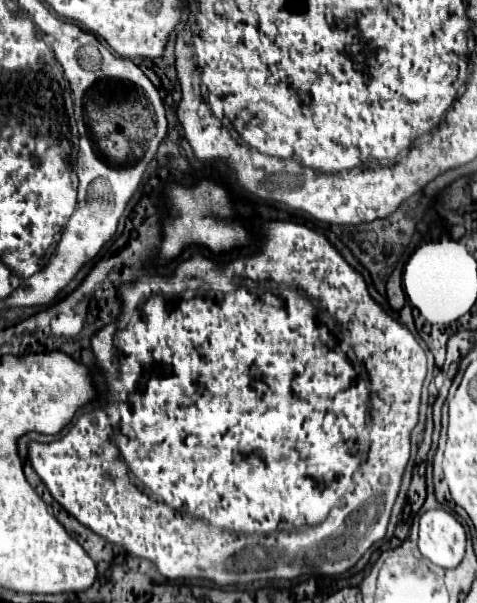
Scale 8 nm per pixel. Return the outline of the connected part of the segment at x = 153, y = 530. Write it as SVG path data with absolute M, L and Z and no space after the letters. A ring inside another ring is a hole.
M267 223L267 225L263 225L261 227L261 251L259 253L255 253L257 255L257 259L261 257L263 261L257 261L257 265L255 265L255 261L253 261L253 269L249 267L249 265L245 265L245 259L239 259L239 261L233 261L233 287L235 287L235 283L237 281L241 281L243 277L243 273L247 273L247 277L251 279L251 275L253 275L253 283L263 283L263 279L267 281L267 279L273 279L275 281L275 285L273 287L265 287L265 289L257 289L257 287L251 287L251 291L245 287L245 285L241 285L241 283L237 283L237 287L233 289L233 291L229 291L229 293L221 293L221 291L213 291L213 289L207 289L205 291L205 287L203 285L193 285L191 281L199 275L199 257L201 255L193 255L191 257L191 261L185 261L183 265L179 265L177 267L177 271L175 271L175 275L173 277L169 277L169 279L165 279L165 277L159 277L157 273L153 273L153 275L145 275L145 277L141 277L141 279L135 279L133 283L127 283L127 285L121 285L117 291L119 291L119 295L123 297L123 307L121 307L121 317L119 317L119 321L115 321L115 323L110 323L104 326L102 329L97 331L91 338L91 349L94 355L94 360L96 365L99 367L99 370L105 379L109 380L118 380L118 371L119 371L119 381L121 381L121 391L119 391L119 397L121 397L121 401L123 403L127 403L129 407L129 411L125 413L125 415L121 415L121 421L119 421L119 427L117 427L117 417L111 417L111 415L107 415L103 409L97 409L93 415L95 415L95 419L79 419L73 427L71 427L71 431L63 437L63 439L55 439L55 441L51 441L51 443L39 443L39 441L29 441L29 445L27 445L27 451L29 451L29 461L31 461L31 465L33 465L33 469L37 471L37 475L41 477L41 481L45 483L45 487L49 489L49 493L53 495L53 499L67 511L67 513L71 513L79 523L83 523L85 527L89 527L91 531L95 531L99 537L103 537L105 541L109 541L109 543L113 543L113 545L119 545L119 547L123 547L127 553L131 553L131 555L135 555L135 557L139 557L139 559L147 559L147 561L151 561L155 567L157 567L157 571L163 575L163 577L167 577L167 579L209 579L209 581L213 581L213 583L217 583L217 585L221 585L221 587L227 587L227 585L251 585L253 581L259 581L259 579L263 579L263 581L273 581L273 579L295 579L295 577L299 577L299 575L303 575L303 573L321 573L323 576L337 576L342 573L345 573L347 569L351 569L361 557L363 557L363 553L373 545L373 543L377 543L377 541L381 541L385 535L387 535L387 525L389 525L389 515L391 515L391 509L393 509L393 505L395 505L395 499L397 499L397 495L399 495L399 485L401 485L401 479L403 479L403 473L405 473L405 465L407 465L407 461L409 461L409 455L411 455L411 439L409 439L409 433L413 433L413 429L417 427L417 423L419 423L419 403L421 403L421 387L423 387L423 381L425 381L425 375L427 375L427 355L425 355L425 351L419 347L419 343L415 341L415 337L411 335L411 331L407 329L407 325L405 323L401 323L401 321L397 321L395 317L391 317L381 305L377 305L373 299L371 299L371 295L369 295L369 291L367 291L367 283L365 283L365 279L363 279L363 275L359 273L359 271L355 271L353 267L349 267L347 265L347 261L341 257L341 253L329 243L329 239L322 235L321 233L317 232L314 229L309 229L309 227L305 227L305 225L297 225L297 223ZM151 295L165 295L165 297L169 297L169 307L143 307L147 301L149 301L149 297ZM319 301L321 301L321 305L323 307L327 307L327 311L341 323L341 327L349 333L349 341L353 343L353 349L355 349L355 353L357 353L357 357L365 363L361 363L357 357L355 357L355 353L353 353L353 349L349 349L349 351L345 351L343 347L337 347L337 349L331 349L329 347L329 337L331 335L335 335L335 327L337 327L337 321L325 311L325 309L321 309L319 307ZM373 389L375 389L375 411L371 411L371 424L370 424L370 417L369 415L369 407L370 407L370 391L373 393ZM281 531L287 531L289 533L289 537L283 537L283 535L277 535L277 543L271 543L269 541L269 535L273 535L273 533L281 533ZM329 545L329 555L323 555L323 551L325 551L325 547Z

